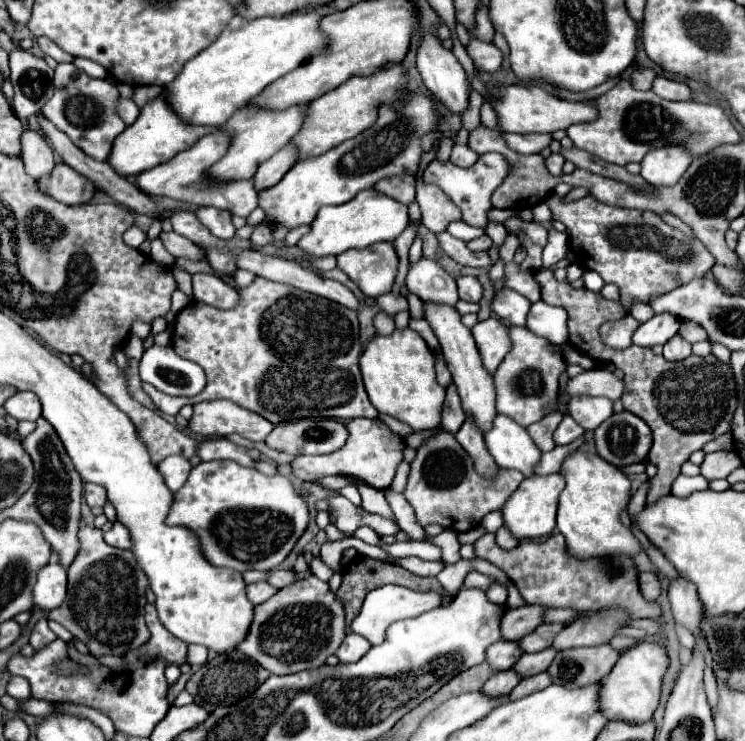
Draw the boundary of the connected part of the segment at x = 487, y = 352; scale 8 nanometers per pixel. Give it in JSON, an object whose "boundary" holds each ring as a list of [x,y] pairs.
{"boundary":[[[488,318],[484,322],[478,322],[472,328],[472,334],[474,334],[476,346],[480,350],[480,356],[482,356],[482,362],[486,366],[486,370],[494,372],[512,348],[508,326],[504,326],[496,318]]]}

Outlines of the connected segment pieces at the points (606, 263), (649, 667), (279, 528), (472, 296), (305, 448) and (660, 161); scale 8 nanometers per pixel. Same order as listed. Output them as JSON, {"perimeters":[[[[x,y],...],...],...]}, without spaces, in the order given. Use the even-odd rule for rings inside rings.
{"perimeters":[[[[552,194],[544,200],[552,210],[552,220],[560,220],[568,228],[570,250],[580,258],[582,268],[598,272],[604,282],[620,288],[620,302],[628,310],[634,300],[648,302],[650,296],[664,294],[690,282],[694,276],[702,278],[714,266],[712,254],[698,238],[668,226],[658,214],[650,210],[632,210],[598,202],[592,196],[564,202],[562,196]],[[674,250],[688,250],[688,258],[670,258]]],[[[642,642],[618,658],[612,672],[608,672],[600,682],[600,694],[598,694],[598,708],[608,720],[620,720],[626,724],[644,724],[652,718],[652,712],[656,710],[658,698],[660,698],[660,684],[662,674],[668,666],[666,650],[658,644]]],[[[212,460],[194,466],[186,484],[176,492],[176,498],[178,500],[174,502],[168,514],[170,524],[192,528],[202,542],[204,556],[214,566],[232,568],[236,572],[246,572],[246,570],[268,572],[276,568],[290,554],[298,538],[308,528],[308,520],[310,520],[308,504],[304,496],[294,490],[292,482],[286,476],[282,474],[266,476],[260,474],[256,468],[246,468],[232,460]]],[[[460,276],[456,280],[458,284],[458,294],[460,294],[460,300],[464,302],[480,302],[482,298],[482,286],[476,278],[472,276]]],[[[304,418],[298,422],[278,424],[266,438],[266,446],[272,450],[300,454],[330,454],[344,446],[348,428],[340,420],[332,418]]],[[[664,146],[644,156],[644,160],[640,162],[642,164],[640,174],[648,184],[656,188],[674,186],[686,172],[690,162],[692,156],[688,156],[688,152],[682,146]]]]}

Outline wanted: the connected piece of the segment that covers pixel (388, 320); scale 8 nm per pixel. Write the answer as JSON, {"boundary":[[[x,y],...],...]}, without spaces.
{"boundary":[[[380,312],[376,318],[374,318],[374,326],[376,326],[376,332],[380,336],[390,336],[394,332],[394,318],[392,316],[386,316],[384,312]]]}

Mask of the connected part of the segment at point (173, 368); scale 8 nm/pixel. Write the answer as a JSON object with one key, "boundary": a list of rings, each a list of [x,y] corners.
{"boundary":[[[158,344],[146,348],[140,360],[140,378],[170,396],[194,396],[206,386],[200,366],[180,358],[172,346]]]}

